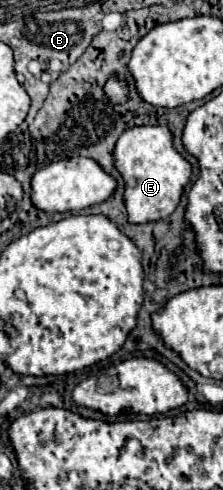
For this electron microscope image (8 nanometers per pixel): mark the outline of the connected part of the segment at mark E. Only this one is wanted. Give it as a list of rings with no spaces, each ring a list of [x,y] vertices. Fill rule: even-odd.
[[[143,125],[127,129],[115,145],[115,167],[125,179],[125,205],[129,223],[147,223],[169,217],[191,179],[191,163],[173,147],[171,131],[165,125]]]

